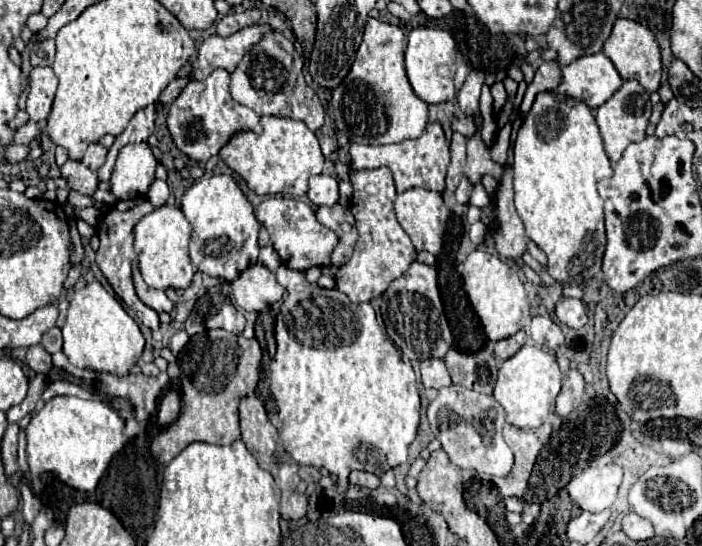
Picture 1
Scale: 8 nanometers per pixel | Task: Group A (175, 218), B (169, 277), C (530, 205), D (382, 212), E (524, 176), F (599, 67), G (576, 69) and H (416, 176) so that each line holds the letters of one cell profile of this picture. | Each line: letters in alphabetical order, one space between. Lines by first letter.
A B
C E
D
F G
H

